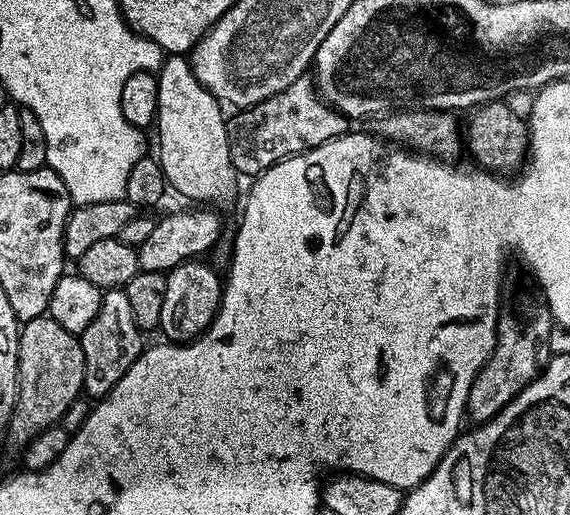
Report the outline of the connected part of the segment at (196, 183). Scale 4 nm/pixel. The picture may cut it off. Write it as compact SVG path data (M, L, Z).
M166 54L161 60L161 70L156 72L159 85L159 105L157 106L157 152L155 158L160 163L165 182L173 187L185 199L194 199L197 205L212 205L222 209L237 195L237 182L239 176L231 161L231 149L229 148L229 129L227 115L224 115L222 104L208 89L193 78L193 70L189 68L189 61L185 55Z

